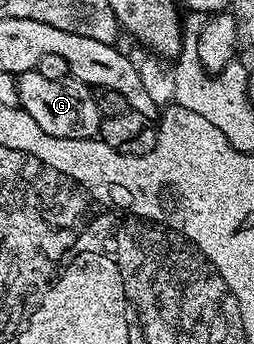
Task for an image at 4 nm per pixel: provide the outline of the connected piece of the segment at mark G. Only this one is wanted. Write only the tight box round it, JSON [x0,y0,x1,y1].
[17,69,103,139]

